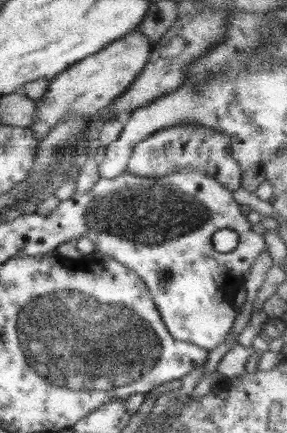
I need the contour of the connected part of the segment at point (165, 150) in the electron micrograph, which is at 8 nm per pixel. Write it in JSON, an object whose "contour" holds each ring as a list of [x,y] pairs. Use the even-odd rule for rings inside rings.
{"contour":[[[182,123],[157,131],[141,140],[130,153],[125,171],[131,175],[160,178],[179,170],[191,169],[216,179],[231,191],[241,187],[243,169],[237,165],[233,157],[233,149],[229,137],[209,127],[201,127],[194,123]]]}

